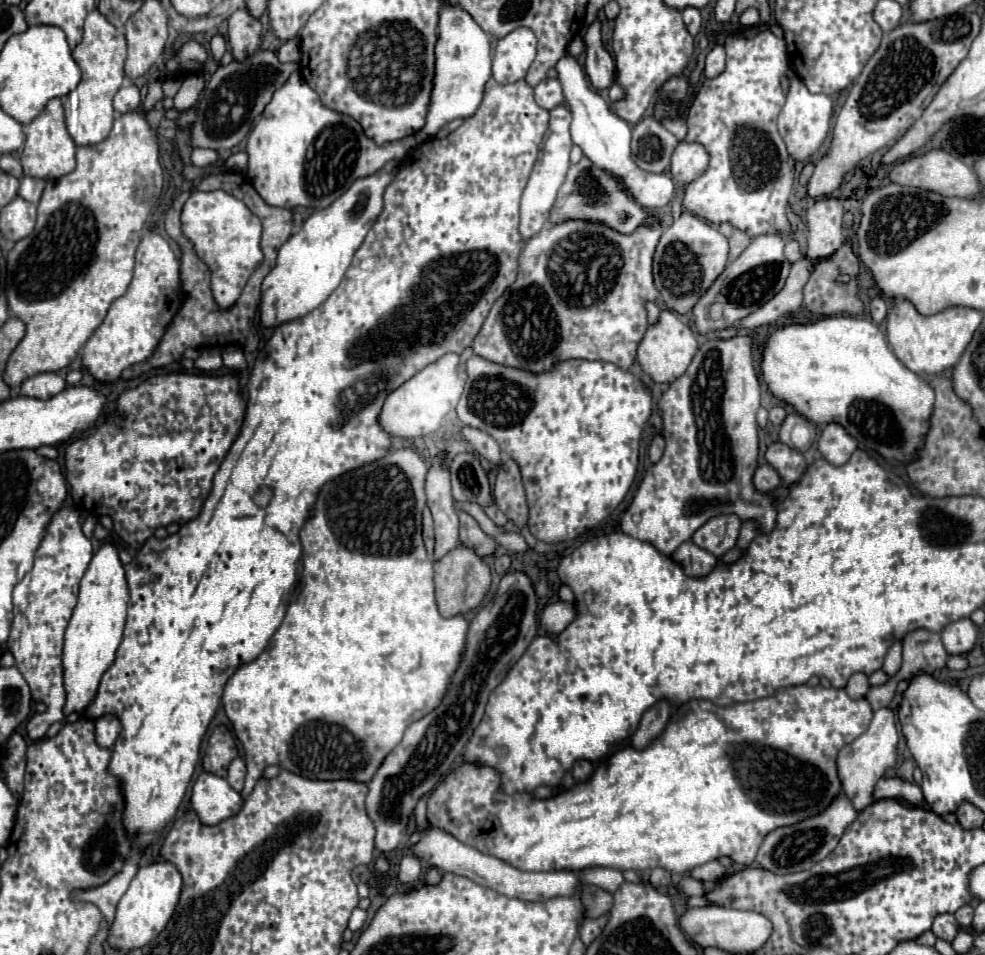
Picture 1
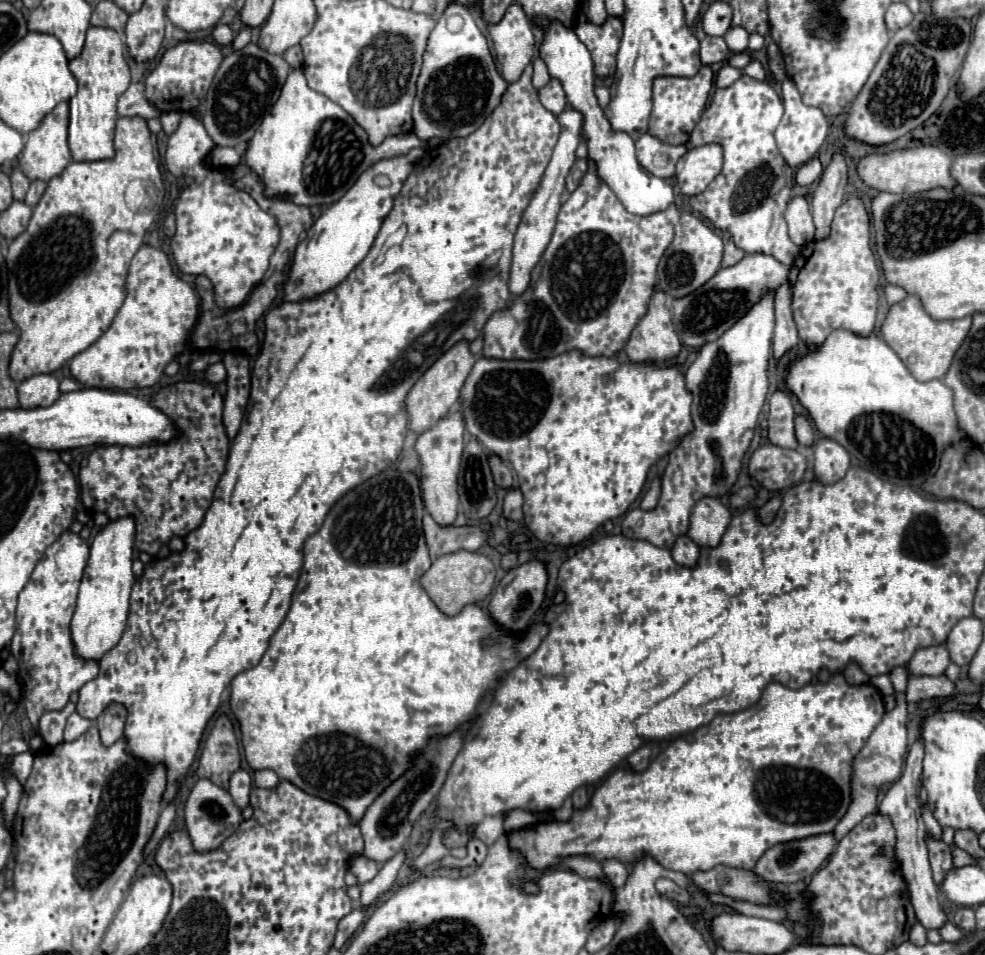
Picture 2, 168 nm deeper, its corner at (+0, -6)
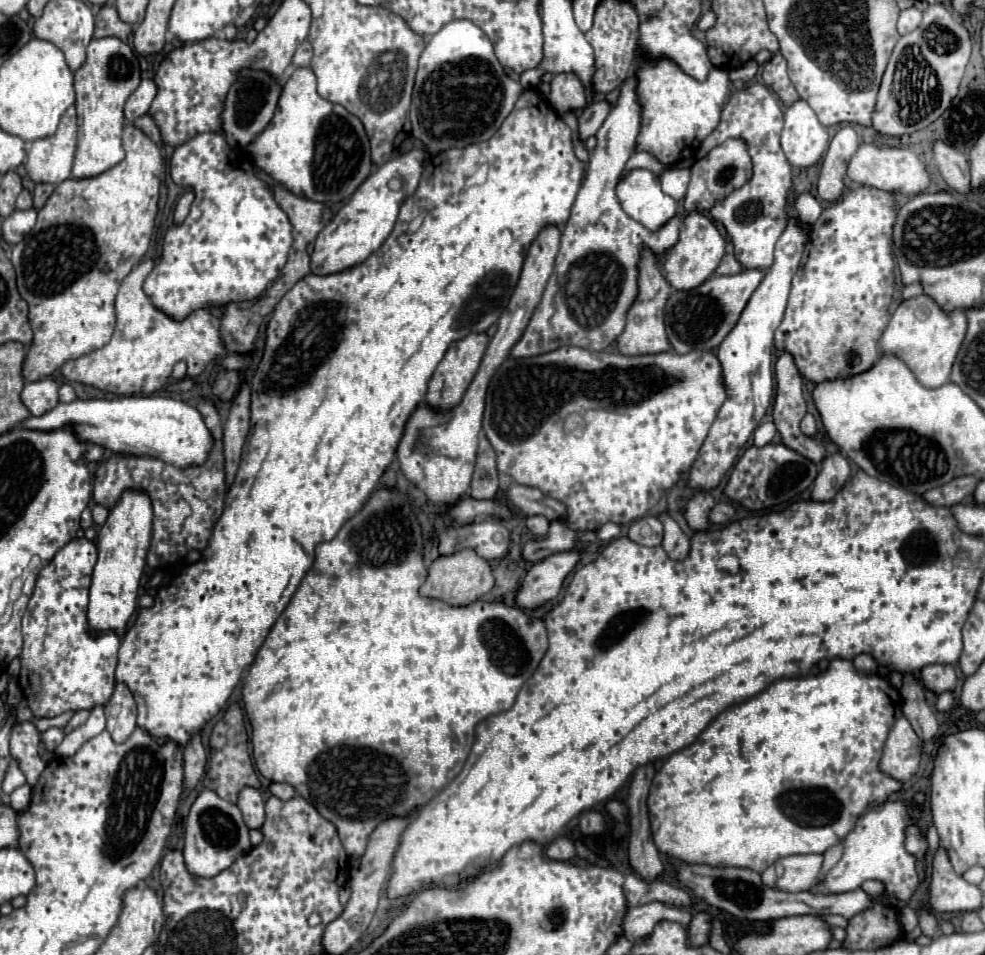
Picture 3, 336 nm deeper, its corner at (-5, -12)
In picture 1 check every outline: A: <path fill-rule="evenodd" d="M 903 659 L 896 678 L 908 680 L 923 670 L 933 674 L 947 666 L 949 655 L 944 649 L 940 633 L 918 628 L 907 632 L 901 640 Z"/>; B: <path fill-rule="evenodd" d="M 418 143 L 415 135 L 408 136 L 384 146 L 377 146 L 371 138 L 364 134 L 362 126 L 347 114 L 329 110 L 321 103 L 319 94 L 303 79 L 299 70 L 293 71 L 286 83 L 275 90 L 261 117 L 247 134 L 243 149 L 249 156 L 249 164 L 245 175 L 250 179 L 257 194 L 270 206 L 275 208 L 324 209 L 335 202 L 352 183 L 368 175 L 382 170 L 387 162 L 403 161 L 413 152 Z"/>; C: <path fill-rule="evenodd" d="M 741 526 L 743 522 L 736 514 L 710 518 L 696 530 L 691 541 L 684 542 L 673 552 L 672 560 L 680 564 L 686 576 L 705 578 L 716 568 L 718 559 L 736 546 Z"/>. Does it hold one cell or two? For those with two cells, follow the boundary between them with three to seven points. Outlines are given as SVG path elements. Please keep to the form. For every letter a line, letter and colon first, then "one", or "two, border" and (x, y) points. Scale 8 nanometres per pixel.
A: one
B: one
C: two, border (691, 541), (709, 551), (717, 559)

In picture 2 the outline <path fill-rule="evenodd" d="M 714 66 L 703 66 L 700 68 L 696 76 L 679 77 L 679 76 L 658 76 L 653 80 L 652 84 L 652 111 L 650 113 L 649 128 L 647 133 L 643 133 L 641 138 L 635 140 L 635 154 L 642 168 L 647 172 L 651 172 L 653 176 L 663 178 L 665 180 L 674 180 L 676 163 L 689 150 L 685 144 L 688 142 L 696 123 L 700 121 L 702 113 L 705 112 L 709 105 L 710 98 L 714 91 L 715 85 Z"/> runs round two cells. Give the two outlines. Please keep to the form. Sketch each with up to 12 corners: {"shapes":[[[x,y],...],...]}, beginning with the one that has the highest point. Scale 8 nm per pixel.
{"shapes":[[[714,66],[658,76],[647,134],[685,145],[709,105]],[[643,133],[635,140],[642,168],[674,180],[676,163],[689,150]]]}

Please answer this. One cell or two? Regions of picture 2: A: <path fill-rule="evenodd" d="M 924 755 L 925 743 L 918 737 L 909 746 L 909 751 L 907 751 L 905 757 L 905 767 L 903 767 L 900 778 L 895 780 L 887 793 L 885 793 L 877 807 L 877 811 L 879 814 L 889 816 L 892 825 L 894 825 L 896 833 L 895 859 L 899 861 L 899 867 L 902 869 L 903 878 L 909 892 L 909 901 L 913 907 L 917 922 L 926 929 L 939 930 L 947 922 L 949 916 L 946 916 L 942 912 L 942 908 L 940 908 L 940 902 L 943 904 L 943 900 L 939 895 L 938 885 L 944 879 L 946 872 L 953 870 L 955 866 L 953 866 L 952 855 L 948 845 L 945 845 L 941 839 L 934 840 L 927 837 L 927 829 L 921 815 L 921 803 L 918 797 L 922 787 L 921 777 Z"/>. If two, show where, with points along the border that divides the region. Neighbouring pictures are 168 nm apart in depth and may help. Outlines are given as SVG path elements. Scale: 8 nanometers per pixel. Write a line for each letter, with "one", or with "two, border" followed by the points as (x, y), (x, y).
A: two, border (927, 837), (925, 841), (928, 850), (928, 860), (933, 880), (937, 885)

